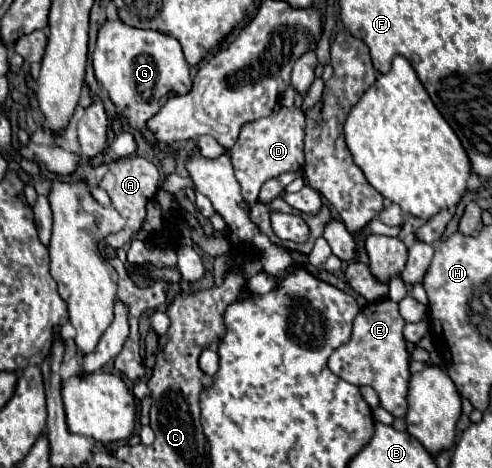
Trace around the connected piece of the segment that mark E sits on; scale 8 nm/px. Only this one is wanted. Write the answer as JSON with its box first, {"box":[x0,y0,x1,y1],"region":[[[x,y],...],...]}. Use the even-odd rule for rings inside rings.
{"box":[329,299,409,417],"region":[[[391,299],[369,303],[353,321],[351,341],[337,347],[329,357],[329,369],[353,385],[371,385],[379,395],[379,405],[393,417],[405,417],[409,391],[409,351],[403,337],[405,319]]]}

